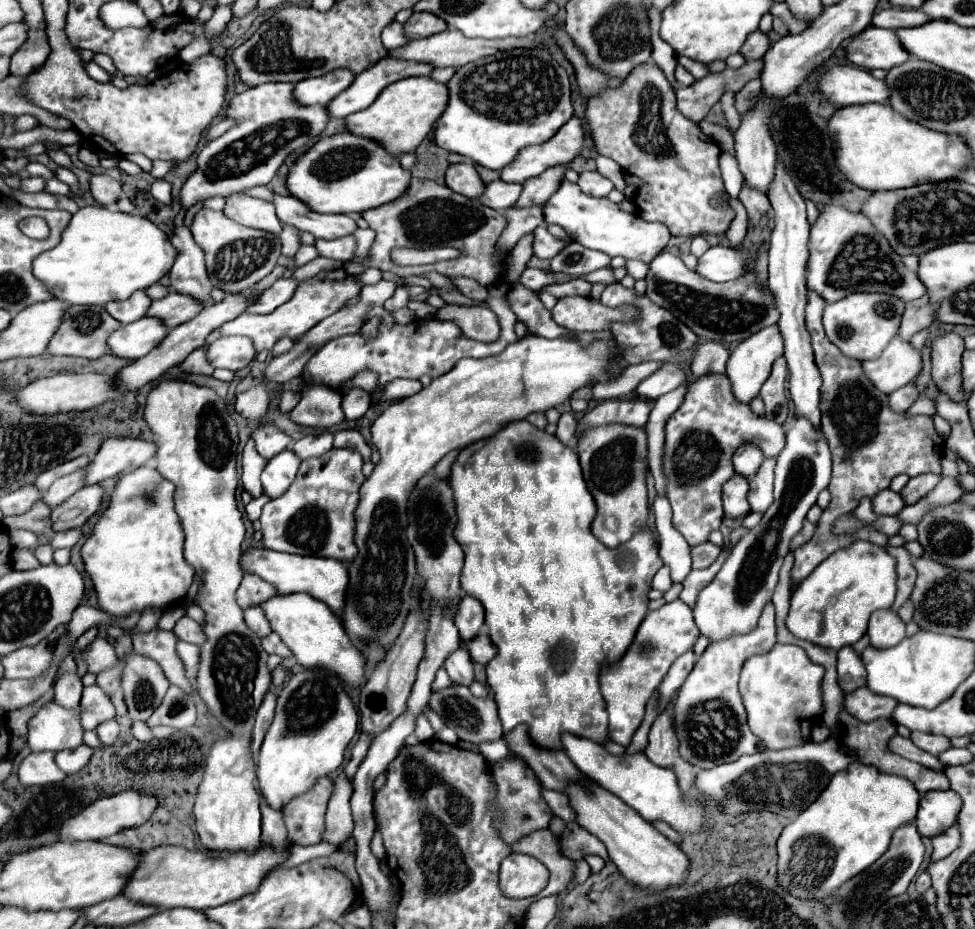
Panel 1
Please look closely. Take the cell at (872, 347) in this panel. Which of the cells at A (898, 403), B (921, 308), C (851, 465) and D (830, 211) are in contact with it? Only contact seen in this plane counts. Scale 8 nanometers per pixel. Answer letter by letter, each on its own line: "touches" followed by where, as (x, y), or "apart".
A: apart
B: touches (901, 317)
C: touches (831, 341)
D: touches (868, 291)

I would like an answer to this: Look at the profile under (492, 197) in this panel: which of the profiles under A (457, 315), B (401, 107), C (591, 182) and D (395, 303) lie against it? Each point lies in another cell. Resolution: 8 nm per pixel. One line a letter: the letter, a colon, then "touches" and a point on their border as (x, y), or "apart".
A: apart
B: apart
C: apart
D: apart

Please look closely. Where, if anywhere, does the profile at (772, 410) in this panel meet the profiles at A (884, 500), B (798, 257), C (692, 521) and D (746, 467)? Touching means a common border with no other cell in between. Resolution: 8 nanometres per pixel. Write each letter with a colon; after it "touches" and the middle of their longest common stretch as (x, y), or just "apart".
A: apart
B: touches (786, 363)
C: touches (774, 422)
D: apart

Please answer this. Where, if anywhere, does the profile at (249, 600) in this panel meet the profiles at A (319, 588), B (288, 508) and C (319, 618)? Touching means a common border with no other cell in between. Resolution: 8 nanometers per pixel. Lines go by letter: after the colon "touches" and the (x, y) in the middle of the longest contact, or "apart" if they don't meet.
A: touches (264, 581)
B: apart
C: touches (268, 599)

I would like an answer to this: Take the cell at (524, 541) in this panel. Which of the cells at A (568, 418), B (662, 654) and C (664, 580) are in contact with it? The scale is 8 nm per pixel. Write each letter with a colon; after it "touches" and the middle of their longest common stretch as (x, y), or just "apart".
A: touches (564, 443)
B: touches (604, 699)
C: touches (654, 575)

